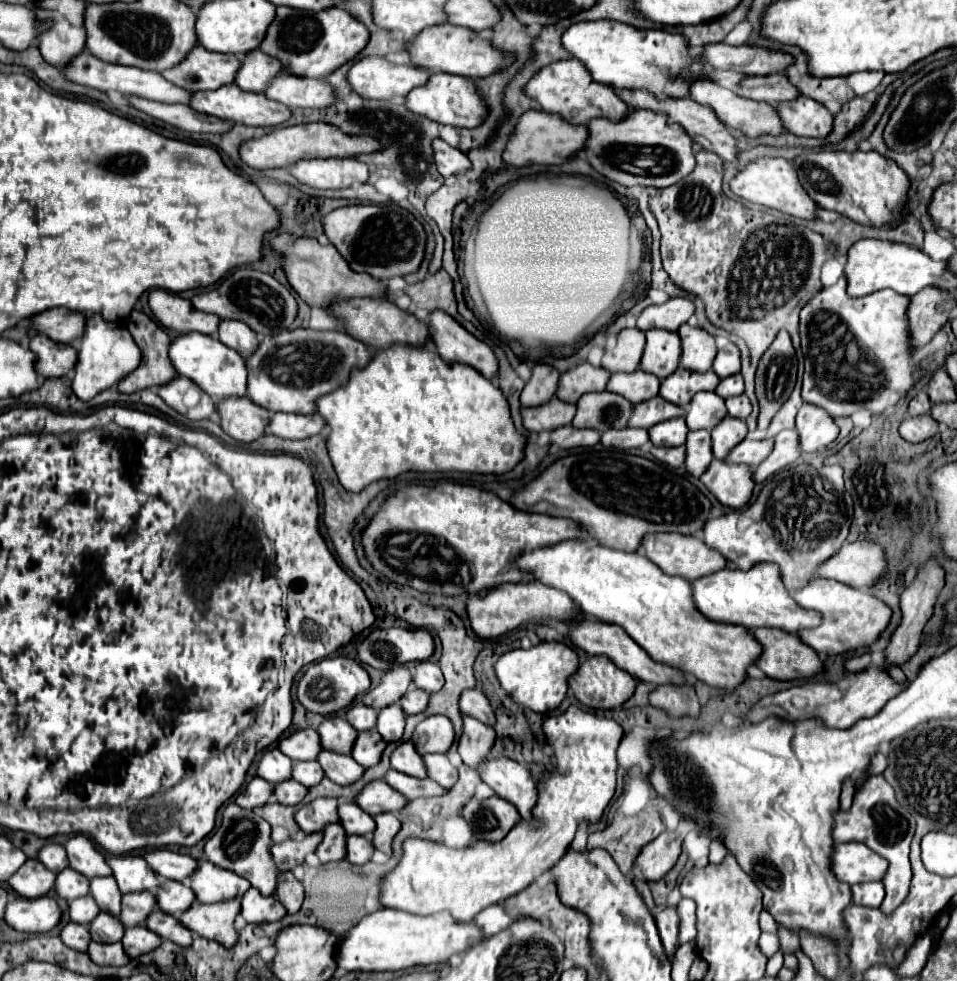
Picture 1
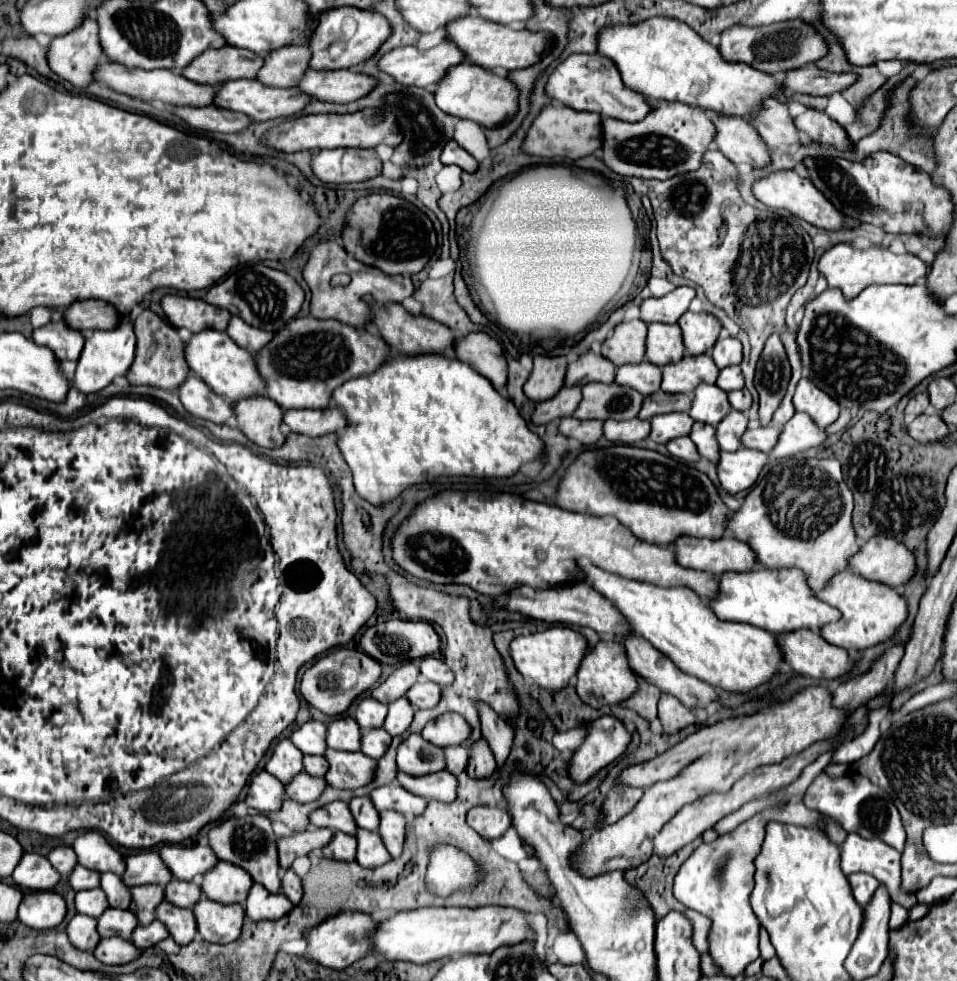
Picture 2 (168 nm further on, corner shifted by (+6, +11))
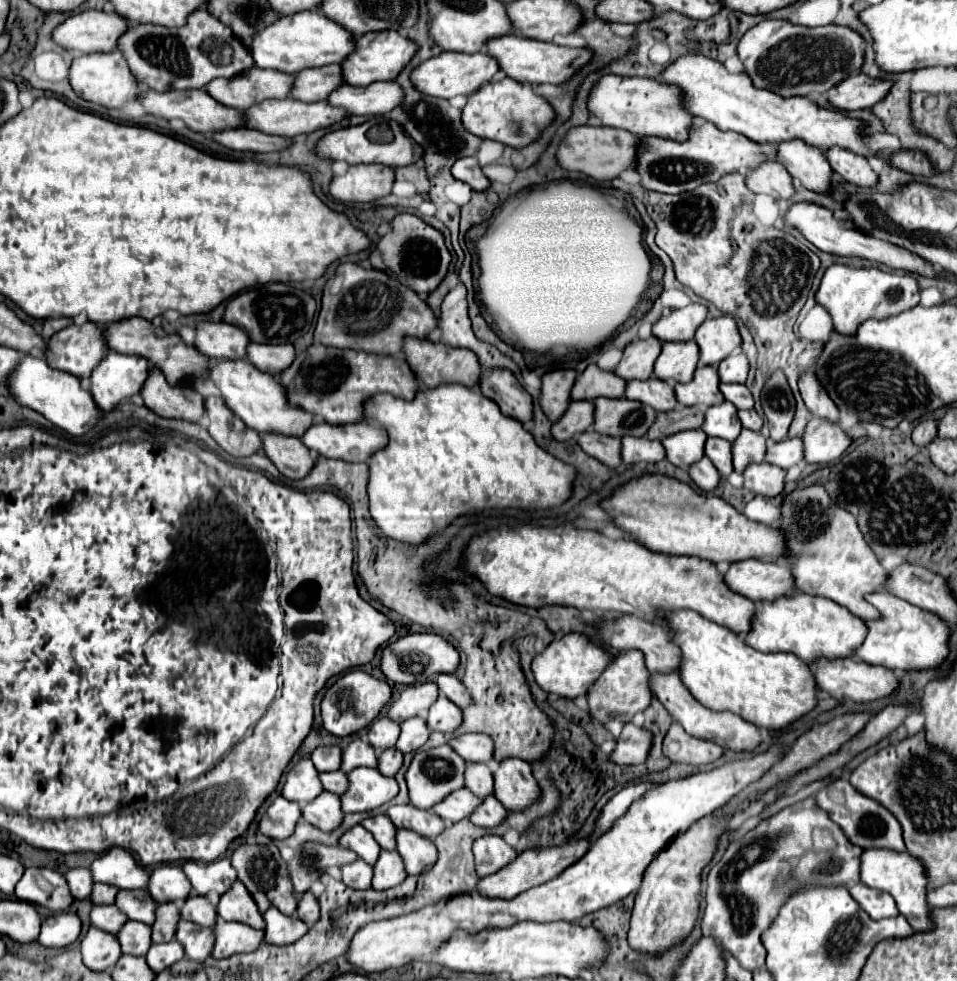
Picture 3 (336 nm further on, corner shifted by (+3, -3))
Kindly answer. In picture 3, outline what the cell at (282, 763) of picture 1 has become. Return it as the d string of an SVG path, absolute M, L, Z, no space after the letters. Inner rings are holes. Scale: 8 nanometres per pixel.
M300 759L298 763L294 763L286 773L286 781L282 785L282 795L288 801L296 801L300 805L306 805L322 791L324 789L318 779L318 771L310 759Z

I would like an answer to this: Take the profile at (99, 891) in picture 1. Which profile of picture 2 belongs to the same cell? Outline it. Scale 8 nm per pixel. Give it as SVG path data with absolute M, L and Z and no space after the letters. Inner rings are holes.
M103 873L101 875L101 889L105 891L107 901L109 901L111 907L129 909L131 893L129 893L127 885L121 881L121 877L117 877L115 873Z

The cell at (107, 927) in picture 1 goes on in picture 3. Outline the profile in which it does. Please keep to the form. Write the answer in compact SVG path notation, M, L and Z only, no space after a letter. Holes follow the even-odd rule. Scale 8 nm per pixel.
M128 919L122 929L116 933L116 939L120 941L120 947L128 955L146 955L150 949L150 925L138 923Z

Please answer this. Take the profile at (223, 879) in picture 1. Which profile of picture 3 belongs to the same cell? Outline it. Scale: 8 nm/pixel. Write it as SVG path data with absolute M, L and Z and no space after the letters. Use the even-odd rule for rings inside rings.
M238 879L220 897L218 915L224 921L240 921L240 923L246 923L254 929L264 927L264 919L262 919L262 913L258 911L258 905L254 903L252 895L246 891L246 887Z

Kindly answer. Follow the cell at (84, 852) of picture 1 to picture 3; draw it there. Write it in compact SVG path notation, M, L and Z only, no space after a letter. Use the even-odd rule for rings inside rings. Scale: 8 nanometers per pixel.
M114 847L92 861L90 865L92 879L98 883L108 883L118 889L142 889L146 887L148 871L136 863L136 859L120 849Z

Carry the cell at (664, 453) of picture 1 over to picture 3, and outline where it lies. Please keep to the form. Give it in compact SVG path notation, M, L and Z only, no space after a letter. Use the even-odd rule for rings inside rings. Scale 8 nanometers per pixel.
M708 457L700 459L700 463L694 463L694 467L688 469L692 481L702 489L702 491L712 491L716 489L718 481L720 481L720 473L716 471L716 467L710 463Z

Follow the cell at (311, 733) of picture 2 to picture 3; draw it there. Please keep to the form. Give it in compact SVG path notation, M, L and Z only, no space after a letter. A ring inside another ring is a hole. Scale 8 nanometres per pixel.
M322 745L310 753L314 767L322 771L336 771L340 767L340 747L338 745Z

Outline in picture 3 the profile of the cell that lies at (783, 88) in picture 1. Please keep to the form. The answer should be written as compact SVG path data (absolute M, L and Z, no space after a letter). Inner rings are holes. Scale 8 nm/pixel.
M862 73L858 75L848 75L842 79L836 87L834 93L828 95L828 103L834 109L840 111L852 111L852 109L868 109L880 99L890 89L890 81L880 81L880 79L870 79Z

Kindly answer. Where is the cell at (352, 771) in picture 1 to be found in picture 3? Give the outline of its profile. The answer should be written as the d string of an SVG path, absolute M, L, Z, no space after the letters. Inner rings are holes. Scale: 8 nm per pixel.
M358 767L348 775L348 789L340 797L344 813L372 811L398 793L398 783L394 777L382 775L372 767Z

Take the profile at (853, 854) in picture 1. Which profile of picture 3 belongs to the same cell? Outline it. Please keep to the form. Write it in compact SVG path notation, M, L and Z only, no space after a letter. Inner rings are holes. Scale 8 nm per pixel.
M866 849L860 857L860 881L868 887L886 891L894 897L898 911L908 919L914 931L930 929L928 919L928 905L926 905L926 875L924 867L918 859L904 853L894 853L890 849Z

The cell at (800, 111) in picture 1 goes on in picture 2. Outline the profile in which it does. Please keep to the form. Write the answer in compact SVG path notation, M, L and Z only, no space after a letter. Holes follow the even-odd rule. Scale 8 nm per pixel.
M809 109L807 113L795 117L797 129L807 135L811 141L817 143L829 143L837 151L849 151L853 147L847 131L833 119L829 119L823 111Z

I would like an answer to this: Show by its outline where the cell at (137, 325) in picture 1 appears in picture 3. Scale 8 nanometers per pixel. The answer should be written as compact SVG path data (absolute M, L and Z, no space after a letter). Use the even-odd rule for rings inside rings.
M156 365L150 367L140 395L144 405L162 417L200 421L204 415L202 395L190 385L170 385Z

